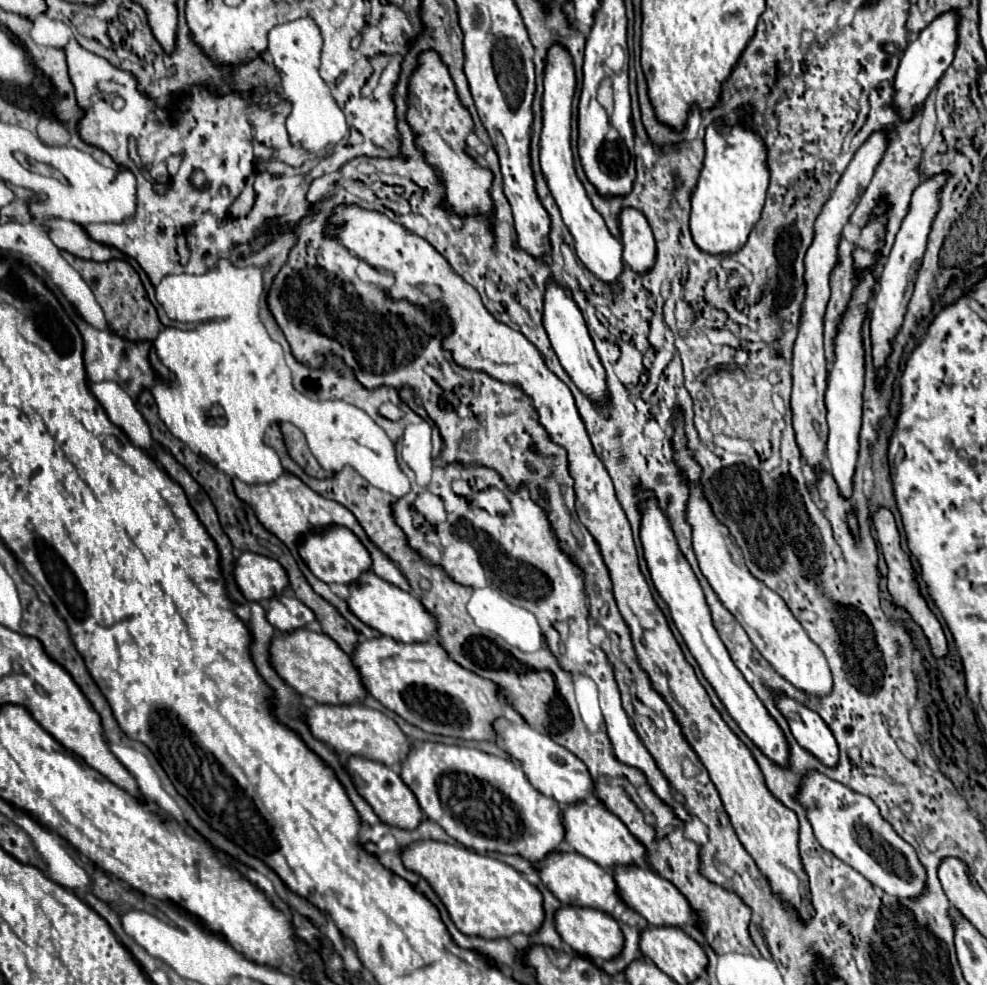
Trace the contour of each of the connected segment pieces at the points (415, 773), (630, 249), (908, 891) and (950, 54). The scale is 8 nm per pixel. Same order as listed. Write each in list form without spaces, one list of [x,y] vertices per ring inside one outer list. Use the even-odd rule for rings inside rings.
[[[424,742],[422,746],[414,746],[412,748],[412,752],[410,752],[410,756],[402,762],[402,772],[400,772],[400,776],[402,776],[402,780],[410,786],[410,790],[416,794],[416,798],[418,798],[418,802],[420,802],[420,806],[422,806],[422,810],[424,810],[424,814],[426,814],[426,818],[428,820],[432,820],[432,822],[436,822],[436,824],[440,824],[454,840],[458,840],[460,844],[464,844],[466,848],[472,848],[472,850],[476,850],[478,854],[482,854],[482,852],[500,852],[500,854],[518,854],[518,856],[522,856],[522,858],[526,858],[528,862],[540,862],[540,860],[544,860],[548,854],[552,854],[552,852],[558,852],[560,850],[560,846],[562,846],[562,842],[564,842],[564,818],[562,818],[562,808],[560,808],[560,804],[554,800],[554,798],[550,798],[550,796],[544,796],[542,792],[538,792],[530,782],[528,782],[528,778],[526,778],[526,774],[524,774],[524,770],[518,766],[518,764],[514,764],[512,760],[504,760],[504,758],[496,758],[496,756],[492,756],[492,754],[486,754],[486,752],[480,752],[480,750],[476,750],[476,748],[464,748],[464,746],[446,746],[446,744],[432,744],[432,742]]]
[[[626,208],[620,214],[620,230],[624,262],[638,274],[650,272],[656,262],[656,242],[646,218],[638,210]]]
[[[810,772],[802,780],[798,800],[808,812],[816,840],[842,862],[850,864],[874,886],[898,898],[918,898],[926,886],[926,870],[920,864],[916,850],[902,840],[890,822],[886,822],[876,804],[840,782],[830,780],[820,772]]]
[[[956,12],[942,14],[928,28],[924,28],[918,34],[918,38],[910,40],[908,48],[904,50],[894,78],[894,108],[902,120],[910,120],[924,106],[924,100],[928,98],[932,88],[938,84],[946,68],[952,64],[956,48],[956,26],[958,26]]]

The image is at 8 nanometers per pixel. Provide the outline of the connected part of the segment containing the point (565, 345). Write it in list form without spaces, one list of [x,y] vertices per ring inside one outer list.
[[[554,282],[548,284],[546,288],[546,298],[544,298],[544,328],[550,336],[552,348],[566,370],[566,374],[572,378],[572,382],[578,386],[582,394],[586,394],[594,406],[604,402],[608,398],[608,386],[606,386],[606,370],[598,358],[598,352],[594,348],[594,342],[588,334],[586,322],[582,318],[580,308],[572,300],[570,292],[564,288],[558,288]]]

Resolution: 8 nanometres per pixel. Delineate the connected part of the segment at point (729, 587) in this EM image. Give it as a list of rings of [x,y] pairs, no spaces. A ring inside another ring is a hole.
[[[676,426],[674,458],[676,458],[676,464],[684,470],[686,478],[694,482],[688,508],[686,508],[686,518],[692,526],[692,546],[694,546],[702,574],[706,576],[714,592],[720,596],[722,604],[734,614],[734,618],[748,632],[758,652],[770,662],[770,666],[784,680],[788,680],[792,686],[796,686],[798,690],[810,696],[828,696],[832,692],[832,674],[830,674],[830,668],[822,650],[808,638],[802,624],[792,616],[784,600],[776,592],[766,588],[766,584],[750,576],[750,570],[746,568],[742,560],[742,552],[734,544],[734,538],[730,536],[728,528],[724,528],[722,524],[718,524],[718,520],[714,520],[714,514],[710,512],[710,504],[702,496],[702,490],[698,486],[702,468],[694,462],[694,452],[686,446],[682,426]]]

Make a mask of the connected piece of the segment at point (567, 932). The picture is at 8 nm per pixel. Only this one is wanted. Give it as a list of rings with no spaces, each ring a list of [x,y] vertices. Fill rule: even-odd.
[[[562,906],[556,912],[556,930],[562,936],[562,940],[580,956],[588,960],[614,960],[620,956],[624,948],[624,934],[614,918],[608,914],[594,910],[594,908],[574,908],[574,906]]]

